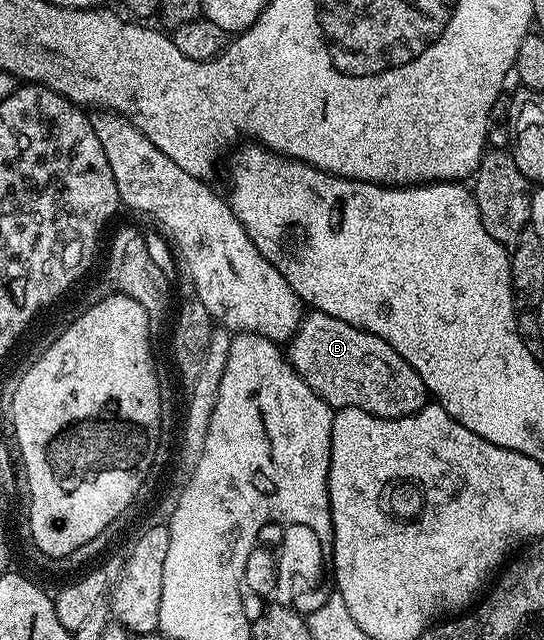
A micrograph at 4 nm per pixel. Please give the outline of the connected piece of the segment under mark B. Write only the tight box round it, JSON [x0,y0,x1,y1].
[287,309,431,418]

